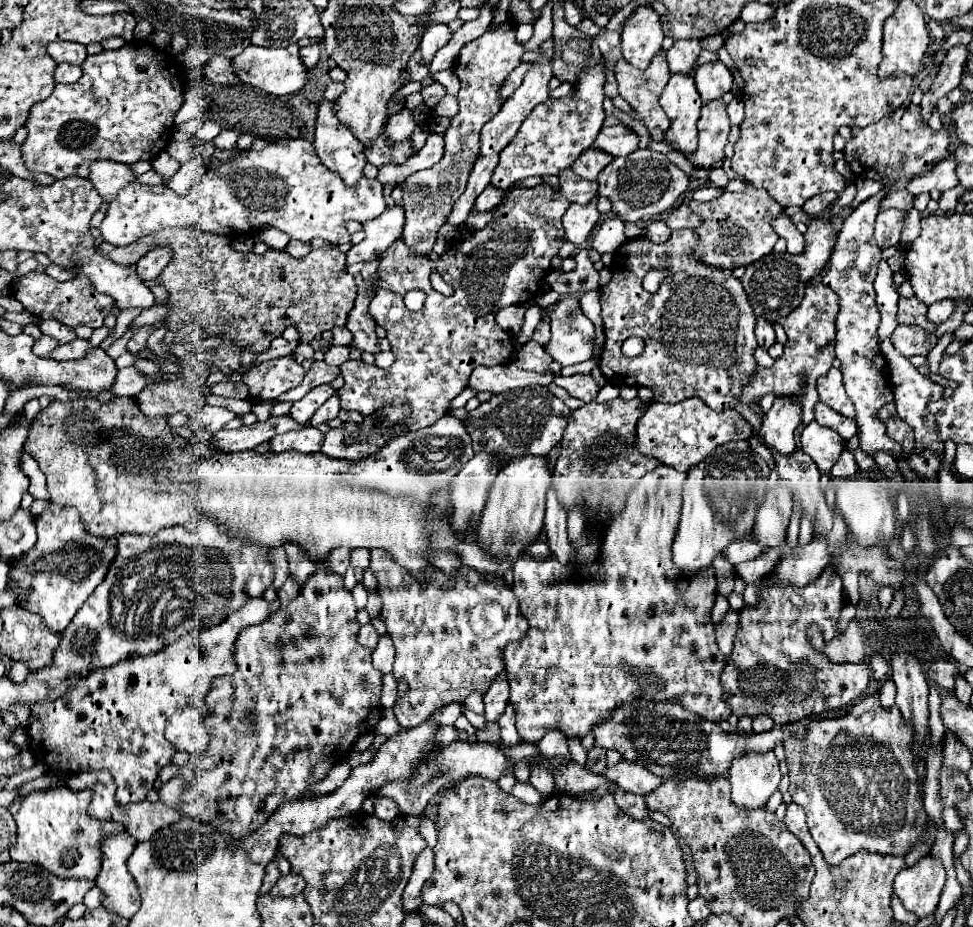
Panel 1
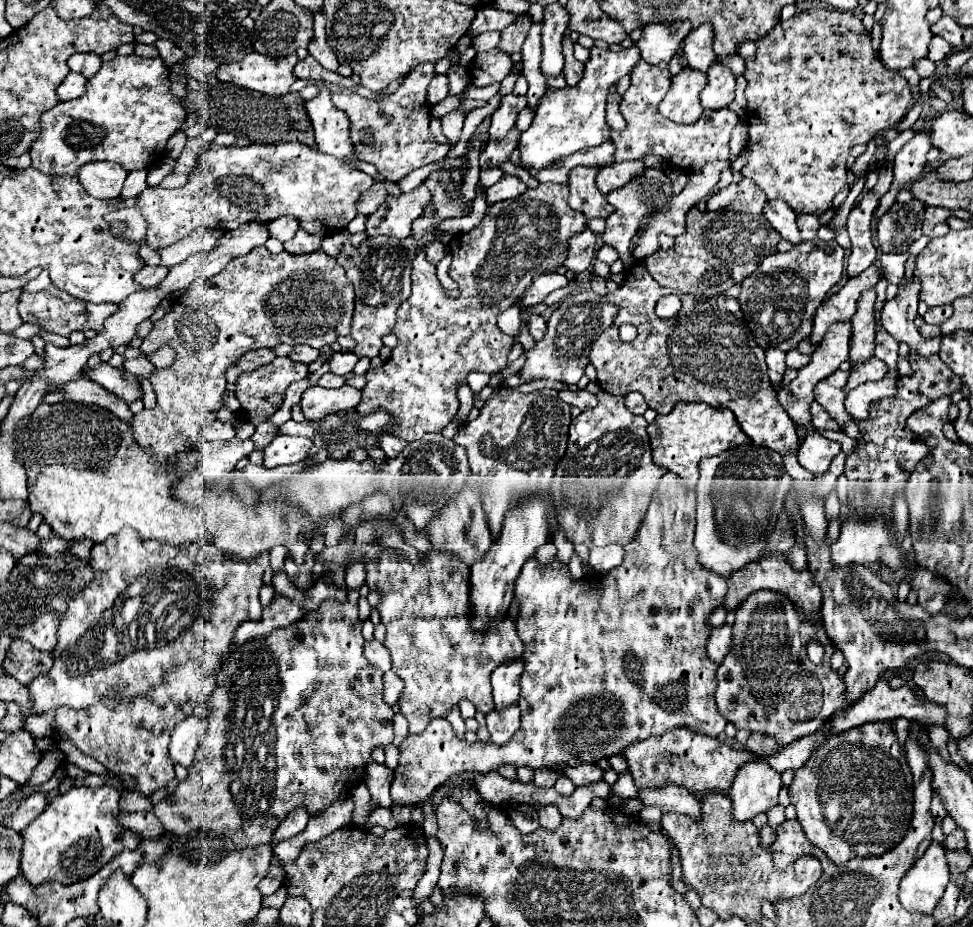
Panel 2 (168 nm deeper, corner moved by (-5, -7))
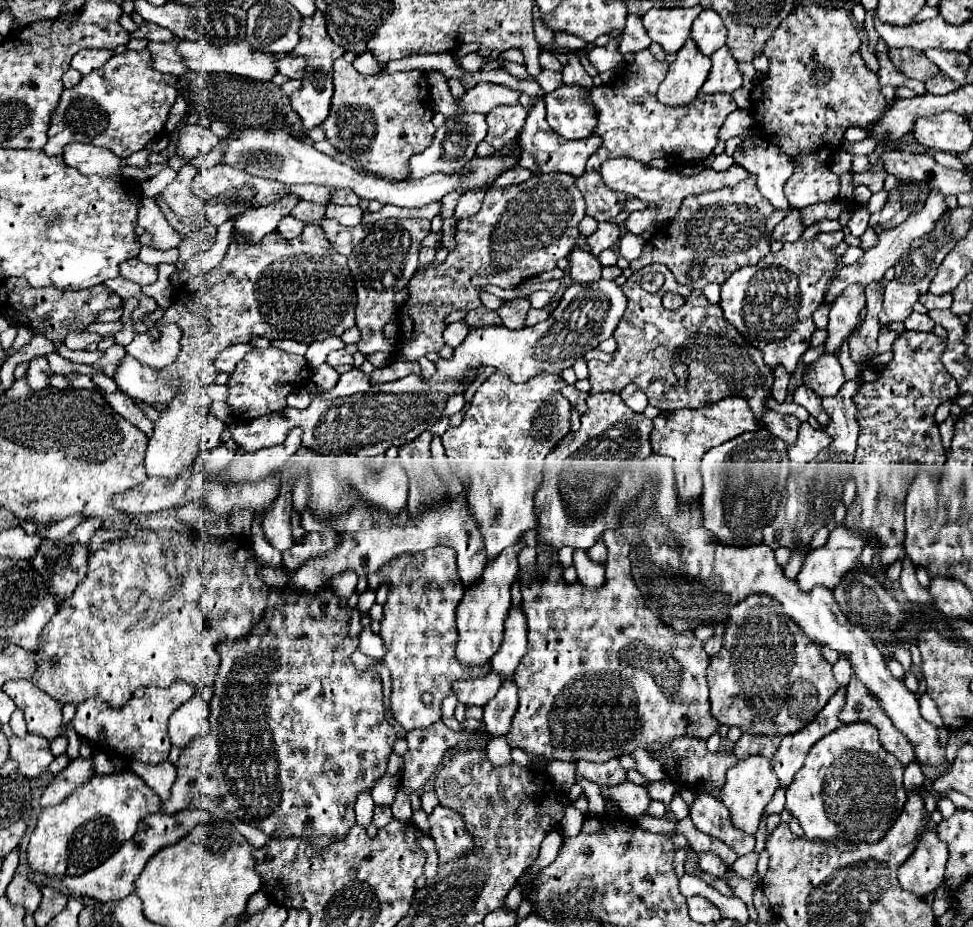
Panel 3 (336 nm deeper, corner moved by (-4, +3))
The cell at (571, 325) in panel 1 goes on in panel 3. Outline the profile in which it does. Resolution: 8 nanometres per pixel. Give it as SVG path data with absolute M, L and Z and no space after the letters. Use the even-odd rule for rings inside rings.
M599 280L587 286L571 284L559 306L551 316L531 328L509 330L505 326L471 328L463 344L455 350L451 360L439 360L437 374L425 382L423 376L407 376L395 382L387 382L371 388L365 394L353 394L347 398L321 400L313 394L311 404L305 410L285 406L279 414L265 414L251 422L231 424L231 438L247 452L257 452L267 446L277 446L285 440L287 432L295 426L303 428L303 446L321 454L357 454L367 446L379 446L377 454L387 446L401 446L415 440L423 430L433 426L443 416L443 406L449 394L455 394L457 384L471 384L479 366L495 366L507 374L513 382L527 382L543 372L563 372L571 368L575 360L583 358L601 340L609 338L615 324L627 308L627 298L615 282Z

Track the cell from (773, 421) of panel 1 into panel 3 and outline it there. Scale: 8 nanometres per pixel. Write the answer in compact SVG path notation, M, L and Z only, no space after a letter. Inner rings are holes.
M849 286L831 306L825 354L841 350L851 330L859 324L859 312L865 308L865 292L861 286Z

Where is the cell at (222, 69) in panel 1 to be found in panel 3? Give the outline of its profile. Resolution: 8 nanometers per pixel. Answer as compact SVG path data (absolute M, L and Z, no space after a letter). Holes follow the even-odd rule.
M173 38L167 44L157 44L157 42L149 42L147 50L153 54L155 60L155 70L163 72L163 74L187 74L187 68L183 66L183 58L179 58L179 54L175 54L175 46L179 46L179 38Z

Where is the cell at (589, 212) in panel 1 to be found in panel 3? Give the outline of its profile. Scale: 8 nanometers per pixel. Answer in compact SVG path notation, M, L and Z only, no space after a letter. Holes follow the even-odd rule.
M575 246L575 250L569 254L569 276L579 284L589 284L599 280L601 264L599 260L587 252L585 246Z

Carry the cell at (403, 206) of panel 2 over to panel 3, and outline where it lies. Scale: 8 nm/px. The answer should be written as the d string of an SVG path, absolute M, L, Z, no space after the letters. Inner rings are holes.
M457 108L453 118L447 118L445 126L437 128L433 144L429 148L425 148L421 154L411 156L409 160L409 174L405 180L413 182L419 178L425 178L429 174L459 174L463 170L463 166L475 156L475 148L477 144L487 136L487 122L483 114L465 114L461 108Z

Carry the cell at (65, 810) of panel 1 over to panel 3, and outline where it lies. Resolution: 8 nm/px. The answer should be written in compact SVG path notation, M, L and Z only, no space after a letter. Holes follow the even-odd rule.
M127 770L105 776L95 774L89 782L75 788L75 792L63 802L41 810L29 836L27 862L31 870L45 876L81 876L115 854L121 842L133 838L139 822L159 810L159 796L135 772Z

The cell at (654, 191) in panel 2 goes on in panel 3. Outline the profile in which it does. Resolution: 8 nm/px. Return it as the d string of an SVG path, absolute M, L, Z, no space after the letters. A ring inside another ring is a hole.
M601 222L597 232L587 238L589 252L593 256L599 256L599 252L605 250L605 248L611 248L619 240L619 236L621 236L619 224L615 224L615 222Z

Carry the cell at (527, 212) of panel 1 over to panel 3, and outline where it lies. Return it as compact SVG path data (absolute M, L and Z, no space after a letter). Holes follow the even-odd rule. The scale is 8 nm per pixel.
M533 174L533 178L517 186L489 188L481 210L457 222L457 246L449 252L447 260L441 264L431 262L413 274L407 286L407 298L397 312L401 332L397 354L389 368L373 370L371 386L393 382L409 374L421 374L417 360L443 348L445 318L455 310L467 310L465 322L469 328L501 326L499 316L487 310L479 300L483 288L487 284L515 288L541 272L553 270L557 260L565 258L581 236L577 226L583 216L585 200L571 174Z

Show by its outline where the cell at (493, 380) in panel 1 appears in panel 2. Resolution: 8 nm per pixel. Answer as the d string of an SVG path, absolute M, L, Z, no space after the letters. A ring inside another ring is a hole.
M470 372L468 378L466 378L466 382L470 384L470 388L474 392L480 392L488 384L488 380L490 380L490 376L488 374L482 374L482 372Z

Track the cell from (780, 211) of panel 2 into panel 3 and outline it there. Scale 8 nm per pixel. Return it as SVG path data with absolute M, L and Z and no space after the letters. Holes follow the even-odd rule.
M759 144L745 152L735 150L733 158L747 172L757 176L759 192L775 206L775 210L789 210L789 202L783 196L783 184L793 174L793 162L775 144Z

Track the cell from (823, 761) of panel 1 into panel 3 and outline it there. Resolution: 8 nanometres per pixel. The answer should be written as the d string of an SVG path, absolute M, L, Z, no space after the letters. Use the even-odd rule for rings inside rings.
M855 722L833 730L823 736L809 750L803 768L793 776L791 786L787 788L787 804L785 808L799 820L805 838L811 842L831 844L835 840L845 842L879 842L883 834L895 824L899 814L903 812L907 790L903 786L903 764L897 762L893 754L883 750L877 742L879 730L869 722Z

